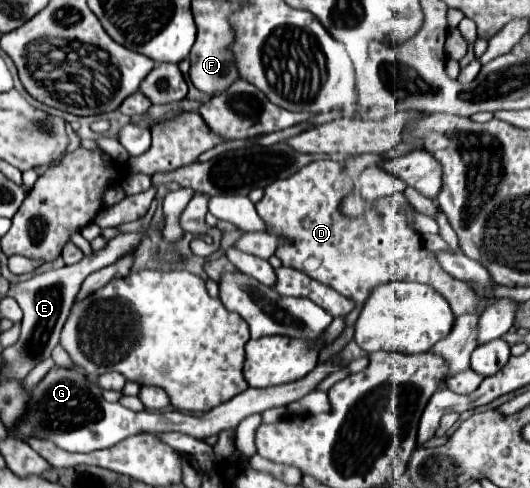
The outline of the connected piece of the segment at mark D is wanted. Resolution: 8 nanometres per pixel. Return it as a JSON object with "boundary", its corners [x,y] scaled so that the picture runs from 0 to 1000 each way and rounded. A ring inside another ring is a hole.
{"boundary":[[[668,311],[668,316],[596,316],[592,320],[604,320],[604,324],[592,328],[596,332],[585,332],[589,336],[574,340],[566,352],[551,357],[547,365],[521,369],[509,381],[502,381],[498,406],[483,418],[487,443],[506,463],[506,475],[532,488],[532,500],[521,512],[521,525],[532,533],[532,545],[547,545],[547,549],[558,549],[558,553],[581,561],[585,570],[630,590],[638,602],[668,615],[672,623],[683,623],[706,586],[740,578],[740,574],[762,574],[762,578],[792,578],[792,582],[808,582],[808,586],[823,590],[823,598],[845,615],[845,623],[853,627],[853,639],[860,648],[891,639],[898,631],[898,607],[887,594],[887,586],[853,570],[830,545],[830,537],[823,537],[823,520],[800,504],[796,480],[774,463],[774,439],[785,430],[770,418],[762,398],[725,402],[713,410],[694,410],[683,402],[687,412],[698,412],[691,439],[683,439],[683,443],[660,447],[642,434],[642,418],[657,398],[664,398],[668,377],[679,391],[675,365],[660,363],[653,352],[653,336],[683,316]],[[630,320],[653,320],[653,328],[638,332],[638,328],[630,328]]]}

